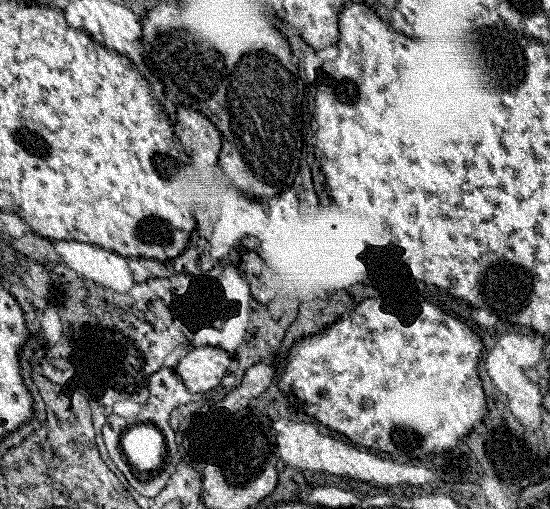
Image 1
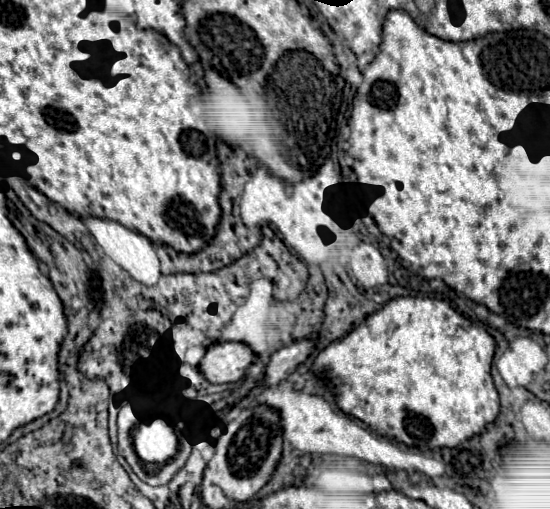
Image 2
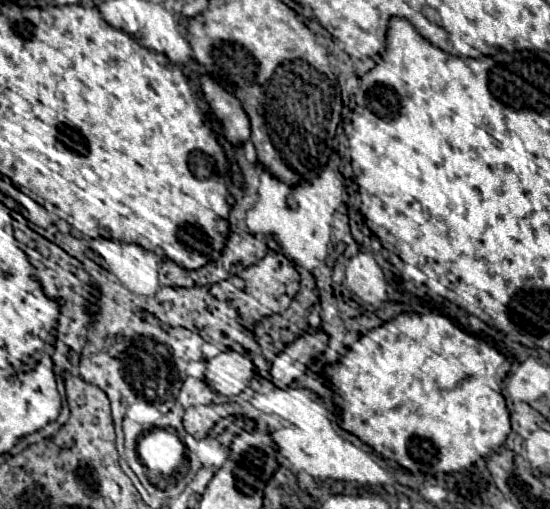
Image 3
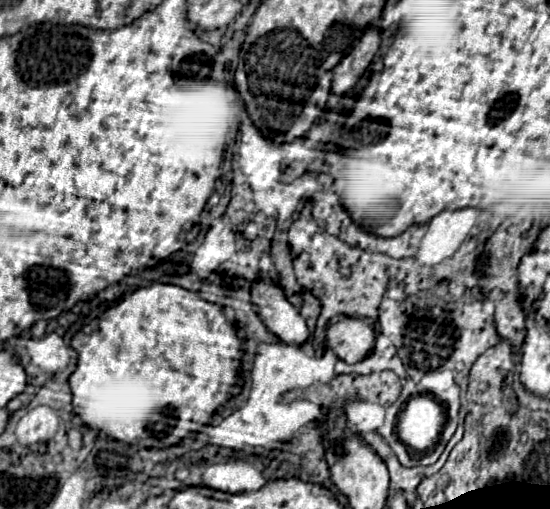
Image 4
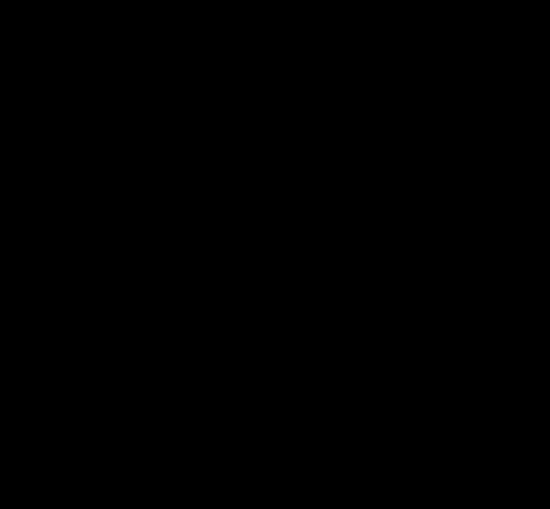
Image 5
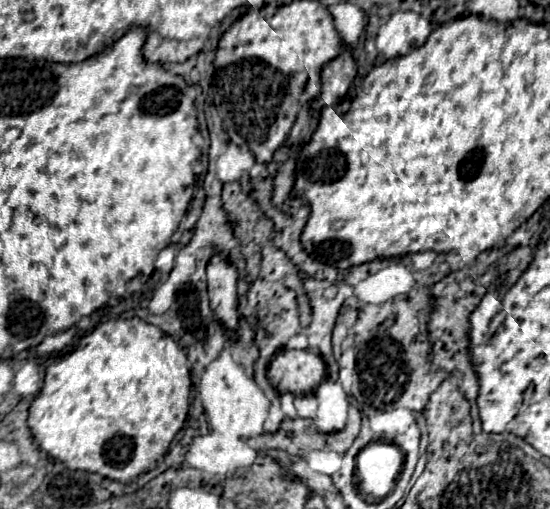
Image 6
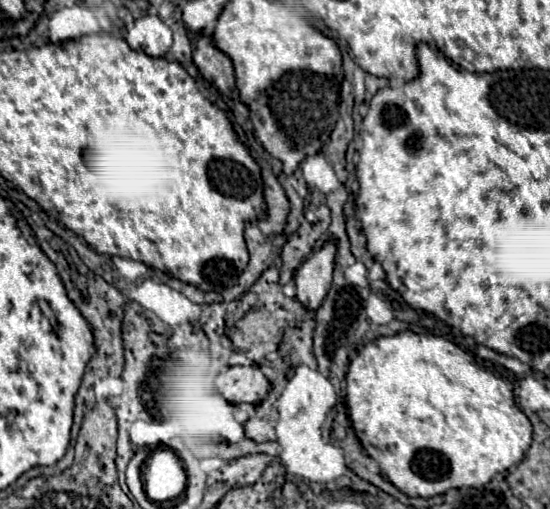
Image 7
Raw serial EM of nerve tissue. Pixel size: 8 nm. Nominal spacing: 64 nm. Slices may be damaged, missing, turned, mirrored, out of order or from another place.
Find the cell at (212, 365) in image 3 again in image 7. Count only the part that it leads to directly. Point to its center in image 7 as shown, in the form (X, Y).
(241, 385)

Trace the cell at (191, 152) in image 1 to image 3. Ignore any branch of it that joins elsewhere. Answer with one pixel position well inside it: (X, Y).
(228, 109)

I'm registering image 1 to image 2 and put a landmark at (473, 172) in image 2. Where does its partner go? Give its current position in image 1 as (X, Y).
(444, 172)

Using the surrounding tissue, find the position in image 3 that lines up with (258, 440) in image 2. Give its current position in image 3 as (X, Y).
(262, 456)

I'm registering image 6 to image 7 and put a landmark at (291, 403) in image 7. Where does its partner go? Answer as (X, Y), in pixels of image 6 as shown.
(241, 398)

